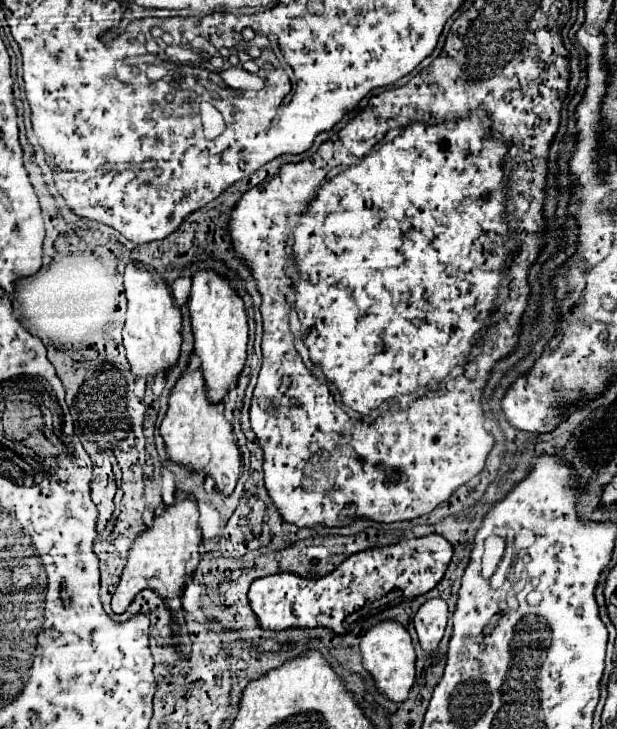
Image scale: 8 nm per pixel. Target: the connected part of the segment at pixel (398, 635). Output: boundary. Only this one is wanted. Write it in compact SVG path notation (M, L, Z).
M393 619L379 621L365 631L361 639L361 653L363 653L363 667L373 675L379 691L393 701L407 699L407 693L415 681L415 649L409 631Z

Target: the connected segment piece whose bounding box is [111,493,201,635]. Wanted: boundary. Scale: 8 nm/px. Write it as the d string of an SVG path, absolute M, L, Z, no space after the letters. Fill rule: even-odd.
M175 495L175 503L163 507L159 515L155 515L153 525L145 527L133 541L127 557L127 565L123 569L117 591L113 593L111 607L115 613L123 613L133 597L141 589L153 589L165 605L171 609L175 623L179 623L179 633L185 635L185 619L181 609L181 591L185 587L187 577L195 571L201 561L201 535L199 535L199 507L191 495Z

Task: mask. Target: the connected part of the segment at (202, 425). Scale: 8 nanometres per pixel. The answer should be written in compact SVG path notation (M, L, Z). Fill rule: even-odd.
M201 367L193 371L185 369L181 373L175 387L171 389L167 405L167 413L159 427L161 437L167 445L167 457L195 471L211 475L215 479L215 487L221 493L233 493L237 479L241 475L243 455L233 435L233 423L225 419L225 403L211 403L207 397L207 385Z

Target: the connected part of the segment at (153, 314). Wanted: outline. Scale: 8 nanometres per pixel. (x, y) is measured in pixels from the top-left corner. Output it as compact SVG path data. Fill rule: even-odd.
M137 261L125 265L125 293L127 293L127 321L123 327L123 345L127 349L127 361L135 377L151 379L159 371L167 371L175 365L181 349L181 309L177 307L165 279L149 267Z

